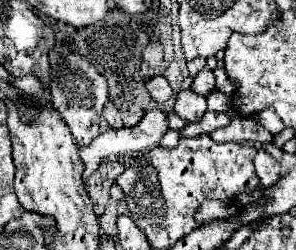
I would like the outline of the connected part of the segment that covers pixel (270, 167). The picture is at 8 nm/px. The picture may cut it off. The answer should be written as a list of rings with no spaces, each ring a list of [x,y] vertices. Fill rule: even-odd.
[[[262,148],[254,156],[254,166],[256,166],[256,174],[258,174],[258,178],[260,178],[260,182],[262,182],[264,188],[272,186],[280,178],[280,164],[278,164],[278,160],[274,160]]]

